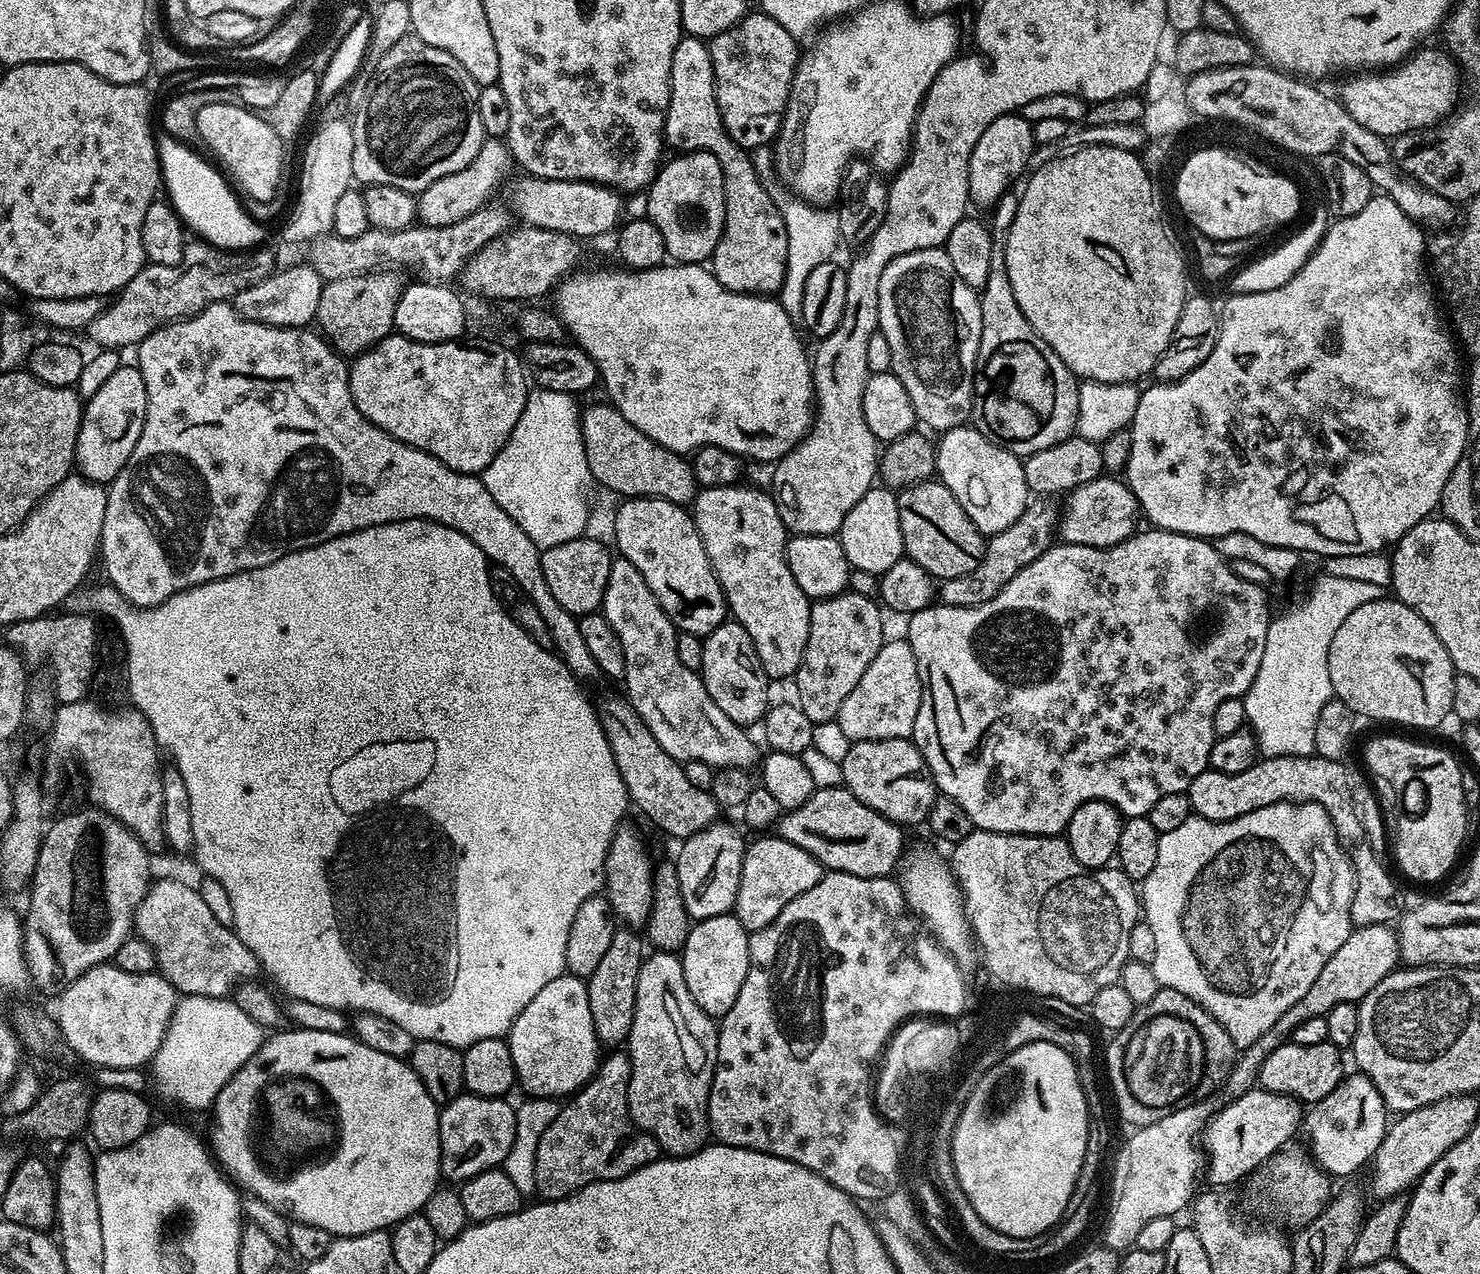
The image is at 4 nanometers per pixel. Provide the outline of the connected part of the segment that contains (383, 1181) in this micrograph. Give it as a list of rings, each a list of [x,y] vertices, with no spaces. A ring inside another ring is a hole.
[[[293,1027],[293,1032],[273,1031],[268,1041],[261,1043],[253,1056],[230,1078],[210,1106],[212,1112],[212,1144],[210,1152],[217,1165],[243,1191],[257,1196],[272,1206],[289,1221],[318,1226],[334,1238],[357,1236],[391,1229],[408,1216],[415,1216],[438,1189],[440,1175],[440,1108],[426,1092],[423,1082],[407,1059],[390,1057],[379,1050],[363,1045],[352,1034],[323,1032],[322,1030]]]

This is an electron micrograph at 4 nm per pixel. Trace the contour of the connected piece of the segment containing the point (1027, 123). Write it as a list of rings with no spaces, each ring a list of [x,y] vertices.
[[[1011,112],[1005,116],[994,118],[982,138],[978,138],[978,146],[974,146],[974,154],[970,154],[970,194],[969,201],[984,210],[991,209],[999,196],[1009,191],[1012,182],[1029,165],[1034,151],[1032,139],[1032,121],[1023,114]]]

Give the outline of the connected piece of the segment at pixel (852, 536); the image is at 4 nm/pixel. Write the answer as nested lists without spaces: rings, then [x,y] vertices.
[[[873,486],[869,492],[862,494],[862,498],[858,498],[854,510],[846,514],[838,539],[852,569],[869,571],[878,578],[904,556],[902,522],[898,518],[896,498],[897,493],[891,487]]]

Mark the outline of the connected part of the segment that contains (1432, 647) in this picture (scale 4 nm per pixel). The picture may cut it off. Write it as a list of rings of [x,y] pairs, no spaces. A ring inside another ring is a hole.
[[[1385,598],[1358,606],[1358,610],[1354,610],[1354,614],[1350,614],[1338,630],[1334,630],[1328,665],[1333,697],[1341,700],[1357,717],[1389,720],[1392,724],[1405,724],[1408,728],[1436,728],[1444,719],[1449,719],[1457,670],[1438,634],[1430,630],[1427,622],[1413,608],[1400,600]]]

